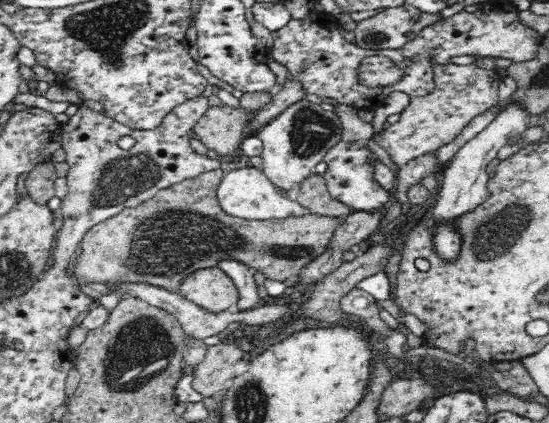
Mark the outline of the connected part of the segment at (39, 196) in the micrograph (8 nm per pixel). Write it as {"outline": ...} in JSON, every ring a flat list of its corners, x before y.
{"outline":[[46,161,37,164,25,178,25,188,37,204,45,204,55,196,55,180,57,179,54,163]]}

